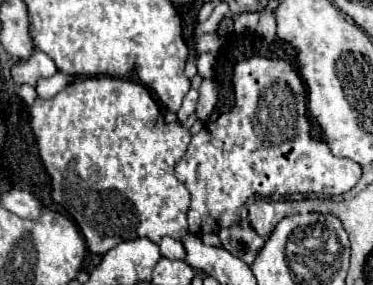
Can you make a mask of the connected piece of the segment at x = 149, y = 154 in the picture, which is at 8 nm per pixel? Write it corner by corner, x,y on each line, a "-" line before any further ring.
87,77
83,81
75,81
71,85
67,85
63,91
59,91
53,99
49,101
41,101
37,99
33,103
33,107
29,109
29,123
33,129
33,135
37,139
37,147
39,147
39,155
41,161
51,177
51,197
57,205
61,205
65,211
69,211
69,215
75,219
75,223
79,225
87,247
91,253
107,253
111,247
119,245
121,241
131,241
131,239
139,239
139,237
147,237
153,243
159,243
161,237
169,235
173,239
183,239
183,235
187,235
187,211
189,211
189,195
187,189
175,179
173,169
175,163
185,155
189,141
191,141
191,133
185,125
181,123
165,123
163,121
163,113
159,109
159,105
155,103
153,95
139,83
131,83
127,79
117,79
117,77

